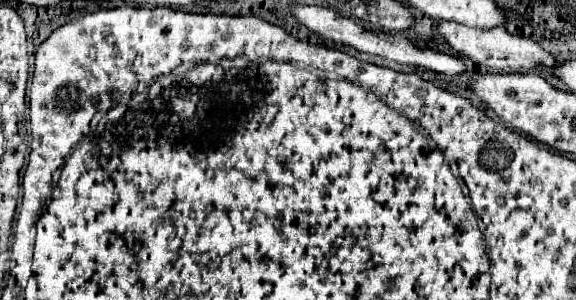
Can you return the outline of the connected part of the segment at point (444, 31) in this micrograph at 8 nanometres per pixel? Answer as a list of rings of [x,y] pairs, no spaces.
[[[438,21],[438,29],[440,29],[440,35],[448,41],[448,45],[458,55],[464,55],[464,57],[472,59],[476,65],[484,65],[488,69],[518,71],[518,69],[534,69],[538,65],[554,65],[556,63],[554,57],[548,51],[544,51],[538,43],[534,43],[532,39],[526,39],[526,37],[512,35],[504,27],[484,31],[484,29],[460,25],[456,21]]]

